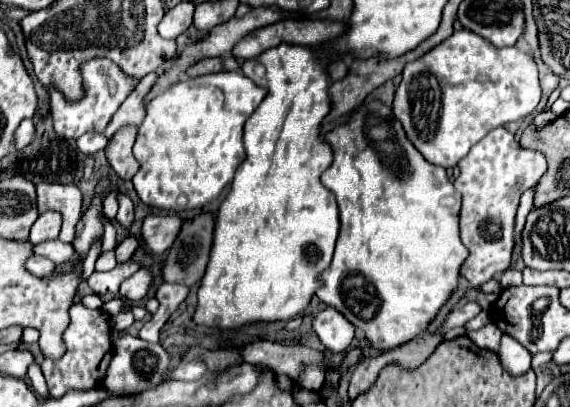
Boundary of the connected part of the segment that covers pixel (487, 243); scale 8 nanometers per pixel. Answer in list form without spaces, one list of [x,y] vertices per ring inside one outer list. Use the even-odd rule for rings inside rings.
[[[504,126],[490,130],[466,158],[460,160],[460,176],[454,180],[454,188],[462,194],[460,210],[460,238],[468,248],[468,258],[460,268],[474,288],[494,278],[510,266],[510,254],[514,248],[514,216],[522,192],[536,186],[546,172],[546,158],[540,152],[524,152]]]

